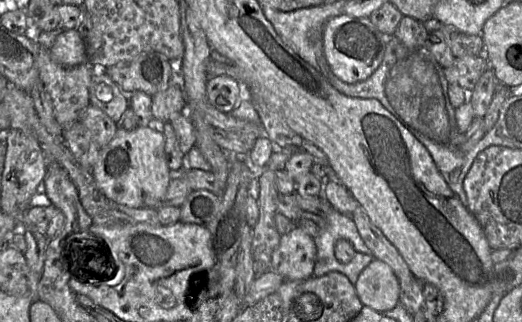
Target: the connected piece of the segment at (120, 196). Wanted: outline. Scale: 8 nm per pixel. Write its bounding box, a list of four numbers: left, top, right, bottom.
[91,125,173,208]

